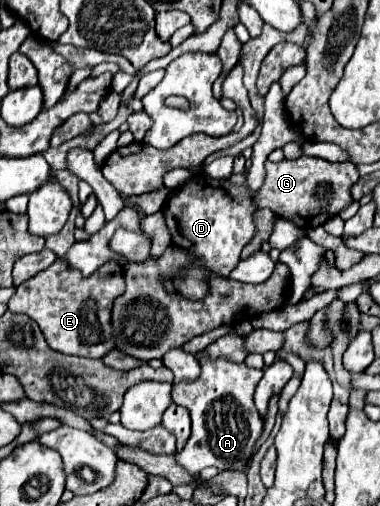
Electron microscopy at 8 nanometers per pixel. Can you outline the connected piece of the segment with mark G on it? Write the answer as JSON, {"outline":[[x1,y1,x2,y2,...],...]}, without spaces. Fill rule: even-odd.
{"outline":[[300,156,296,160,282,160,282,162,266,162,266,180,262,190,258,192,258,206,270,208,276,216,294,222,298,228,316,228,322,226,328,218,336,216,346,204,352,202,350,186,358,180,358,168,352,162,332,164,322,158],[318,186,330,186,330,198,318,198]]}

